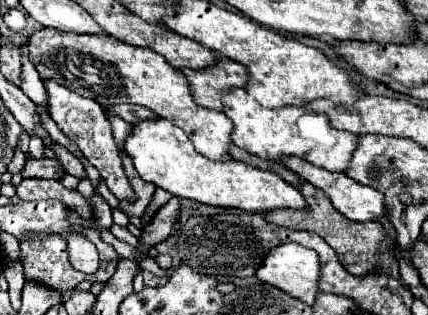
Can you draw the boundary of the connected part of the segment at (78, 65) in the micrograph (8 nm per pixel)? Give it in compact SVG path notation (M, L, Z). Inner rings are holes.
M52 28L34 32L28 38L28 46L30 60L34 60L42 80L54 78L58 84L82 94L84 98L96 100L100 106L114 106L122 102L144 106L156 116L166 118L174 126L182 128L194 148L206 158L232 158L228 150L232 144L234 122L218 110L198 106L186 76L178 68L170 66L160 54L130 46L116 38L102 38L96 34L68 34Z

